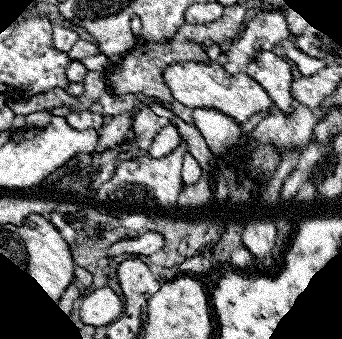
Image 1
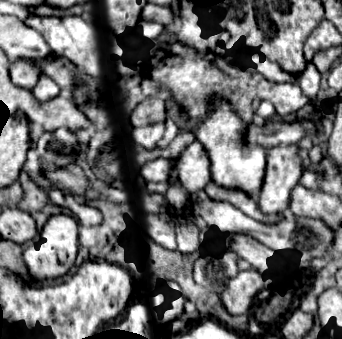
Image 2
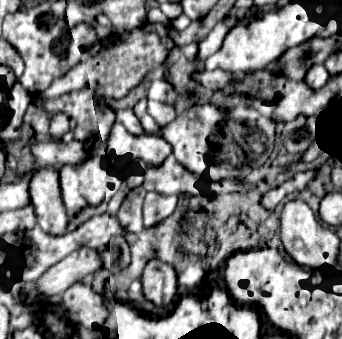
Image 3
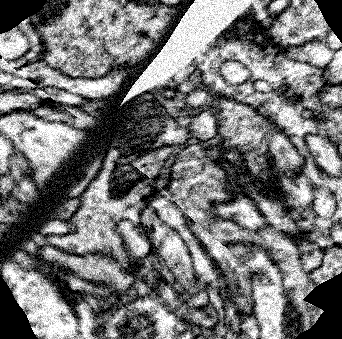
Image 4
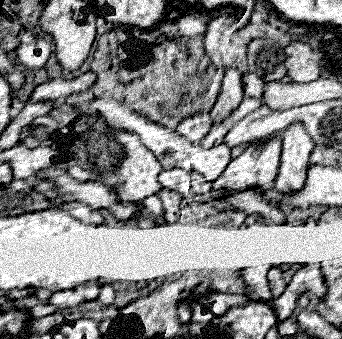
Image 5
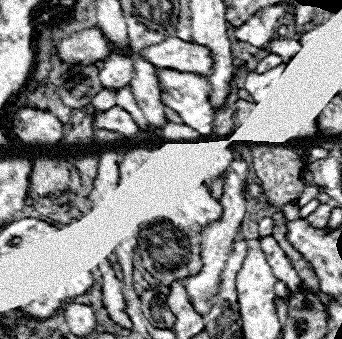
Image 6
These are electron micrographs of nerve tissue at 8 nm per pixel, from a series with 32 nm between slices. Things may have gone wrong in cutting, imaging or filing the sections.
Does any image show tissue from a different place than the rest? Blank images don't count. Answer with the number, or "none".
4

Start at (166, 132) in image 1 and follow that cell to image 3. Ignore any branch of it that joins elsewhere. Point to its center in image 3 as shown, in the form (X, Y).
(165, 114)

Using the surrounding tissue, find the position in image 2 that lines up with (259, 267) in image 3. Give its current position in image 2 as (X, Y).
(100, 283)

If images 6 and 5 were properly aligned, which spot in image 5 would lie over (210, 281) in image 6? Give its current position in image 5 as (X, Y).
(61, 186)

